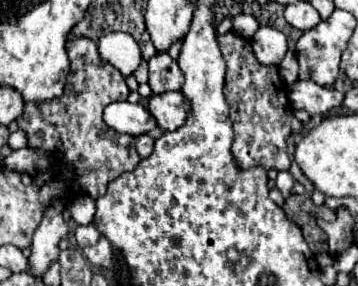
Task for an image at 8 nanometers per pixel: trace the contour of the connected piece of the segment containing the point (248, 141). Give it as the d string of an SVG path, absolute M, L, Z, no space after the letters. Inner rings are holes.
M234 31L218 35L222 55L226 59L226 85L224 97L230 105L230 119L234 123L234 143L232 155L242 169L260 165L264 169L286 171L290 159L286 155L286 139L292 133L292 109L286 95L286 85L278 75L276 65L262 65L246 39L238 37Z

